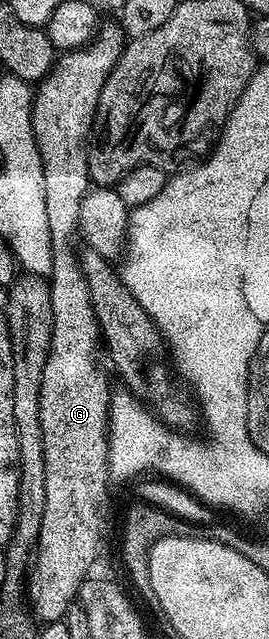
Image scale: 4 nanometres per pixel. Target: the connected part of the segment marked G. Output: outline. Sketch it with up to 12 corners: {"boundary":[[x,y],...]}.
{"boundary":[[126,36],[39,81],[53,330],[46,506],[27,595],[65,619],[108,536],[110,387],[74,251],[88,149]]}

